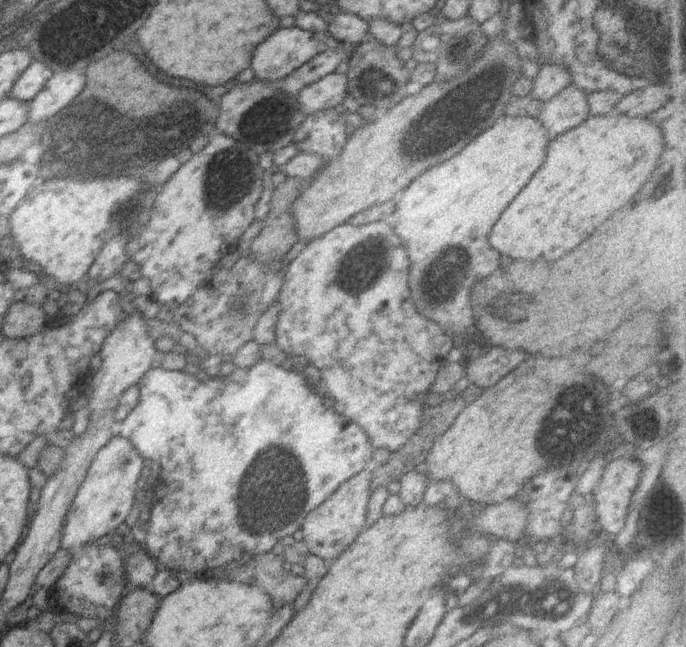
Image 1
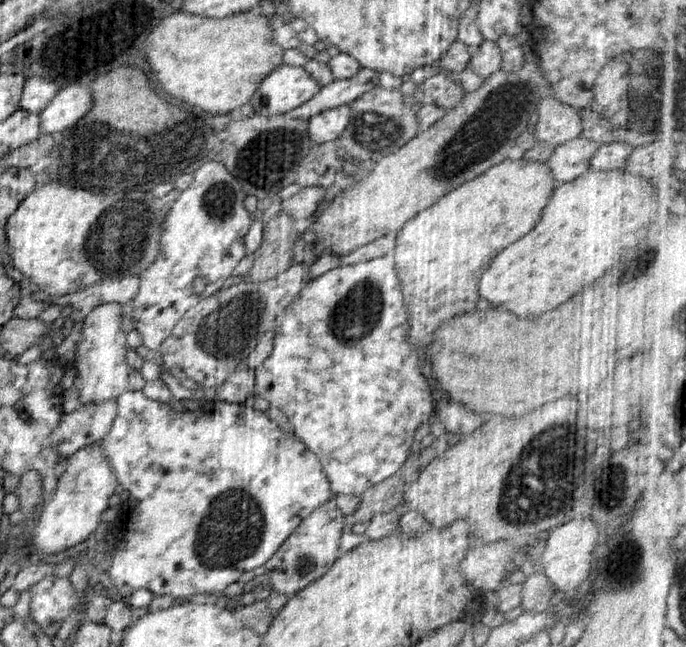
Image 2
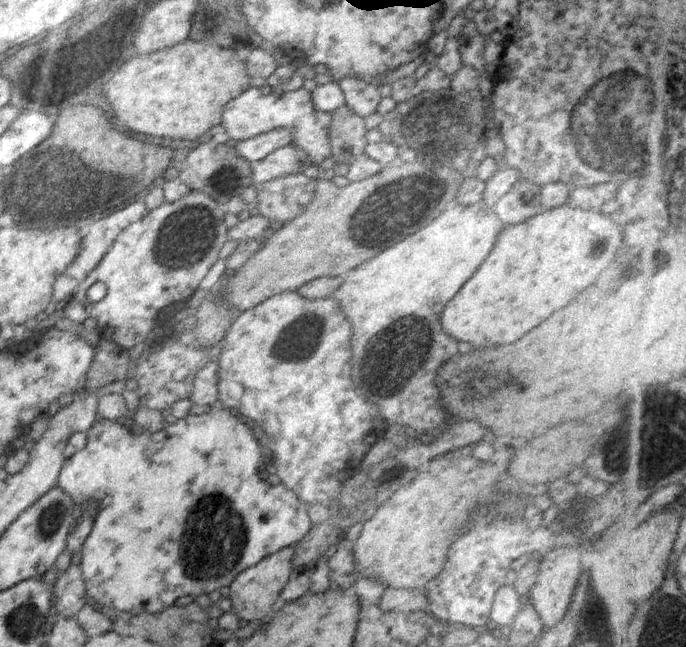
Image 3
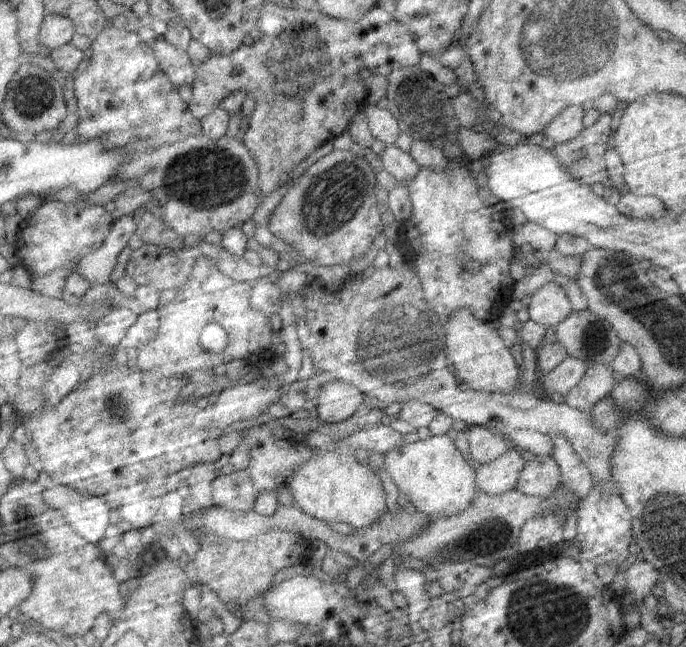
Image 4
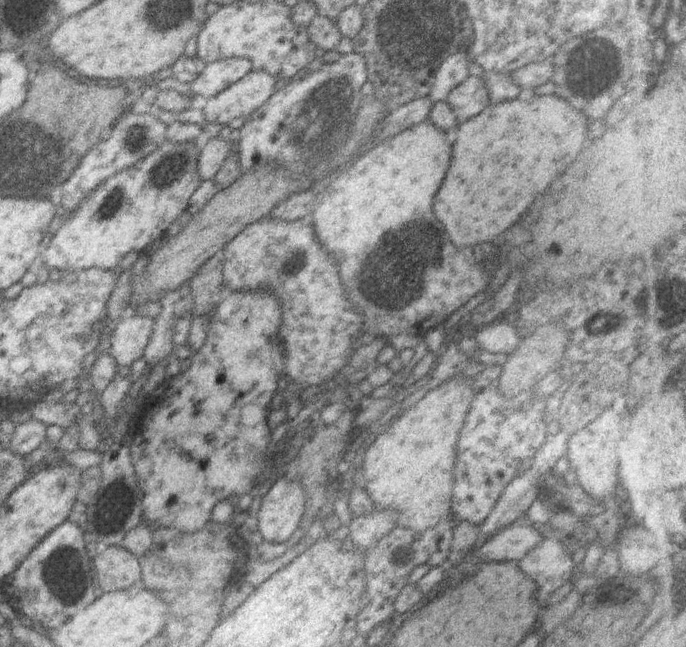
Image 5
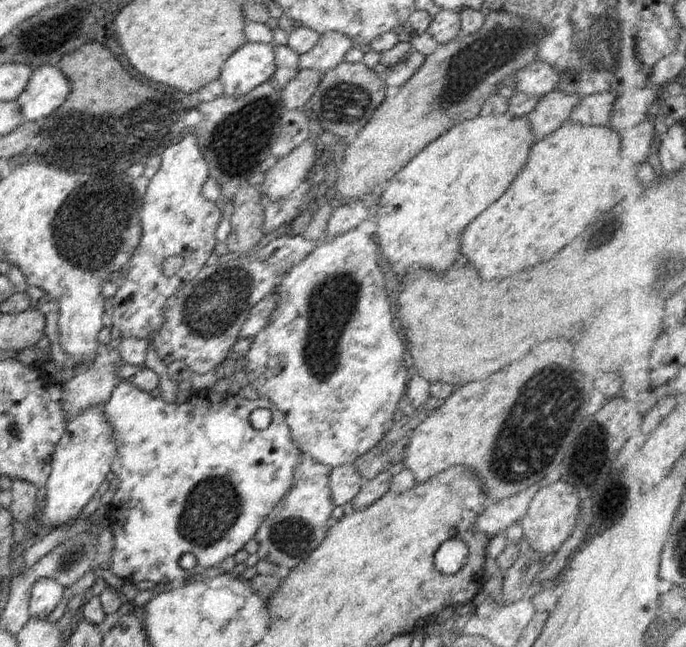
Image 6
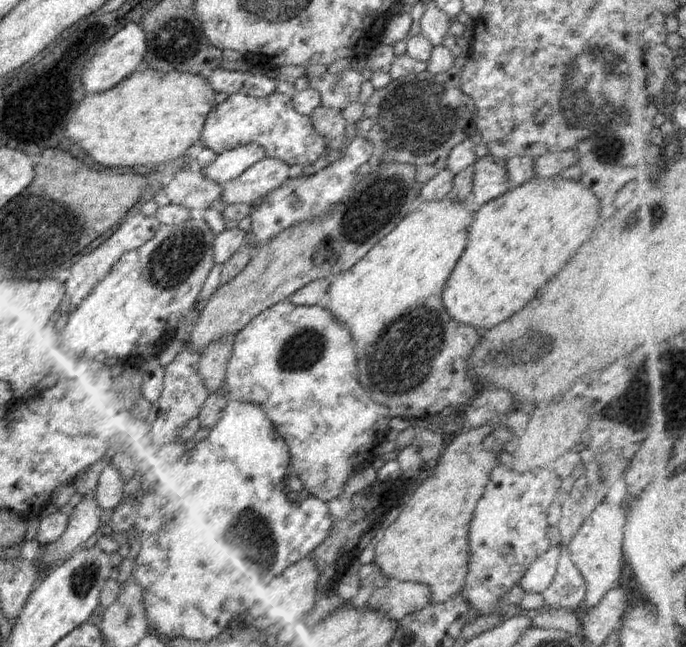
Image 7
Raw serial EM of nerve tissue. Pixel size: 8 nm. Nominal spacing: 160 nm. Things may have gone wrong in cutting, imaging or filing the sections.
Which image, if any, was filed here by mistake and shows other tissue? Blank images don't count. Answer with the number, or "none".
4

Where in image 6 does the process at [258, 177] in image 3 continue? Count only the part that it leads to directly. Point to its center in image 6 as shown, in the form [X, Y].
[299, 92]

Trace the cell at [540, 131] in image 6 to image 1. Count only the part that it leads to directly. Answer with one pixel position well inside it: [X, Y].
[570, 108]

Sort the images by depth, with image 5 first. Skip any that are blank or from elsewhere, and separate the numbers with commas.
5, 7, 3, 1, 2, 6

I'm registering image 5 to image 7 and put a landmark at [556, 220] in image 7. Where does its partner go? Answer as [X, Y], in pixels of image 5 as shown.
[553, 131]

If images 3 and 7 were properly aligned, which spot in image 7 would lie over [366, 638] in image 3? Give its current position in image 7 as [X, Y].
[416, 629]

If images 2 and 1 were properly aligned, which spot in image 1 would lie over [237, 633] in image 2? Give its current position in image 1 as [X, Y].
[283, 600]

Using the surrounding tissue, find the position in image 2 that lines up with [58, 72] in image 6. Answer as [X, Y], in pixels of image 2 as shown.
[100, 82]

